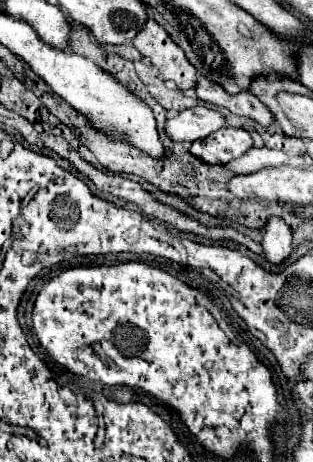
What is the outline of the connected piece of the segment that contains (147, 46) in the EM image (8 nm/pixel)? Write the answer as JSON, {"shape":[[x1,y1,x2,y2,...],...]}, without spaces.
{"shape":[[148,18,148,22,144,22,144,30,140,30,140,34,136,34,132,44,136,46,136,50,142,56,150,58,150,62,156,66,160,78,174,80,176,86,182,90,194,88,196,68,188,62,188,58,180,50,180,46,176,46,176,42,172,42,172,38,168,38,168,32,158,22]]}

